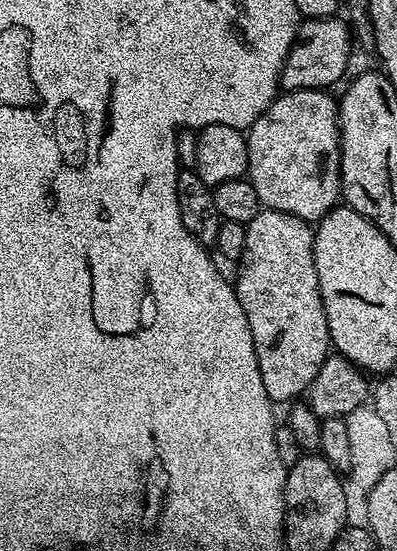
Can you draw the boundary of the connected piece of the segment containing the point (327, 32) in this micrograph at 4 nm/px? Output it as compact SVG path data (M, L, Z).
M306 18L296 27L296 35L290 44L290 52L280 73L281 91L328 90L348 70L352 58L352 30L340 19Z

